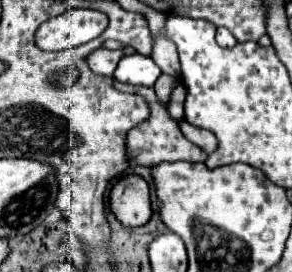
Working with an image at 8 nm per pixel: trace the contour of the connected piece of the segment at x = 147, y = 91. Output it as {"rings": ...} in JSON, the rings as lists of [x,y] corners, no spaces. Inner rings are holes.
{"rings":[[[113,81],[113,87],[121,87],[121,91],[127,91],[127,93],[143,95],[151,103],[151,117],[147,119],[147,123],[137,125],[127,133],[127,157],[129,157],[131,167],[137,167],[137,165],[155,167],[155,165],[165,163],[165,161],[167,163],[173,163],[173,161],[203,161],[207,157],[207,153],[203,149],[199,149],[195,143],[185,139],[177,121],[169,115],[169,111],[157,99],[153,87],[131,87],[131,85],[123,85],[119,81]]]}

